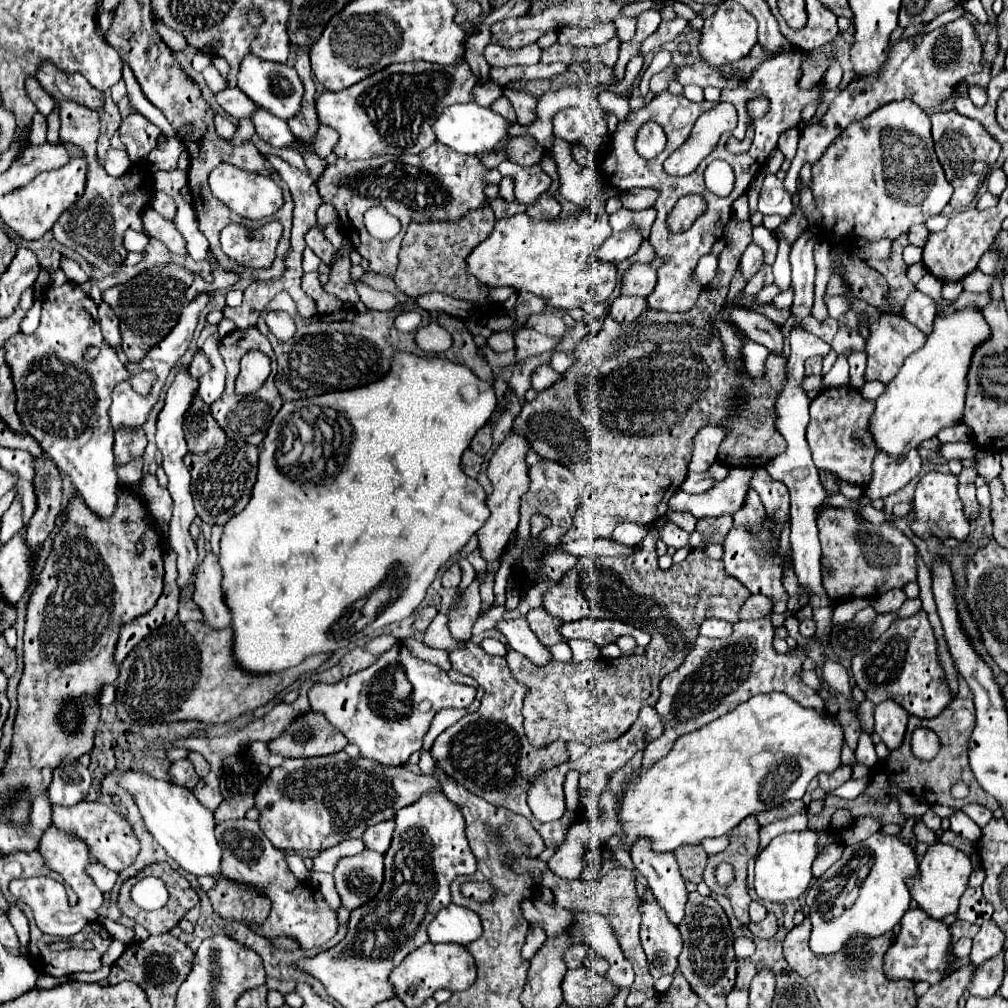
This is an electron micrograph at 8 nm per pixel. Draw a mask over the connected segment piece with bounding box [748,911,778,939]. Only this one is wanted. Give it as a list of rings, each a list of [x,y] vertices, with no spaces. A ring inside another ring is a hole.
[[[770,911],[770,913],[766,915],[766,919],[764,919],[764,921],[760,921],[760,923],[750,923],[750,925],[748,925],[748,929],[750,929],[756,937],[770,939],[770,937],[776,933],[776,929],[778,929],[776,915]]]

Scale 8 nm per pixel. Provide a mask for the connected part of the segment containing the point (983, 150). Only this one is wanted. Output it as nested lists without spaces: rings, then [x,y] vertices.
[[[958,111],[932,113],[932,139],[934,139],[934,149],[940,159],[940,165],[944,167],[946,179],[954,187],[950,205],[954,209],[968,207],[972,199],[976,197],[978,185],[982,185],[984,175],[990,171],[992,163],[998,159],[1000,143],[994,137],[990,137],[990,133],[978,121],[972,121],[960,115]]]

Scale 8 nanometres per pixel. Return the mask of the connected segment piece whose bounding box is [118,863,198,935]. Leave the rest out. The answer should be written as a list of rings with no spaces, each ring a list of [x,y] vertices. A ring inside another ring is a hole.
[[[152,863],[152,865],[144,867],[136,877],[126,879],[126,881],[122,883],[122,887],[120,887],[120,893],[118,893],[118,909],[120,909],[126,917],[130,917],[130,919],[134,919],[136,923],[140,923],[142,927],[146,927],[150,935],[160,935],[160,933],[166,933],[166,931],[174,929],[176,923],[178,923],[178,921],[180,921],[180,919],[182,919],[182,917],[184,917],[196,903],[198,903],[198,893],[192,889],[190,881],[188,881],[184,875],[180,875],[176,869],[172,869],[168,863]],[[146,875],[160,877],[160,879],[166,883],[166,887],[168,887],[170,899],[168,899],[168,903],[166,903],[162,909],[156,909],[156,911],[144,911],[144,909],[136,907],[136,905],[132,903],[132,899],[130,899],[130,891],[132,887],[138,880],[146,877]]]

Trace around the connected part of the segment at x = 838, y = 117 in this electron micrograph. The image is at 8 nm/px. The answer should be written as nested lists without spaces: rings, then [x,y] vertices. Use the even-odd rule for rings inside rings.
[[[960,17],[948,25],[942,25],[926,35],[914,35],[906,37],[890,47],[890,59],[880,71],[880,75],[854,79],[848,87],[840,89],[834,101],[830,103],[826,115],[818,125],[808,125],[798,143],[798,153],[792,159],[792,167],[786,173],[784,187],[788,193],[796,193],[796,181],[800,173],[800,165],[804,161],[814,163],[820,159],[820,155],[826,151],[826,147],[842,133],[852,121],[866,119],[866,115],[874,113],[878,107],[900,101],[900,99],[912,99],[920,109],[932,111],[938,109],[944,101],[952,99],[952,89],[968,75],[982,73],[982,43],[978,39],[978,33],[974,25]]]

